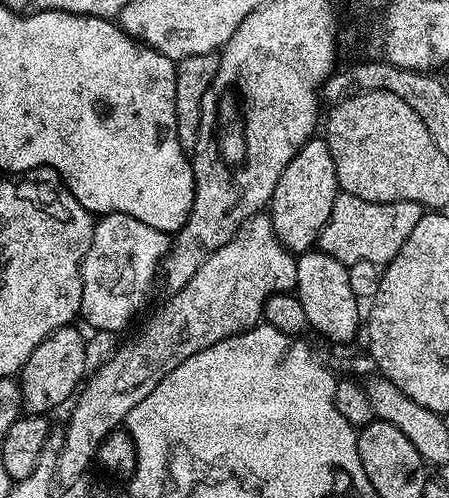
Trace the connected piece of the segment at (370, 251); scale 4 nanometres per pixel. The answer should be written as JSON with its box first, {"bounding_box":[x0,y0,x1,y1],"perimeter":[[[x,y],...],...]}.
{"bounding_box":[318,191,425,266],"perimeter":[[[340,191],[333,202],[333,210],[329,214],[329,222],[319,235],[318,251],[337,258],[337,262],[354,266],[358,260],[367,264],[386,266],[396,254],[405,246],[405,238],[413,234],[413,226],[421,222],[425,214],[423,205],[412,200],[401,202],[369,202],[365,198],[357,198],[353,194]]]}

